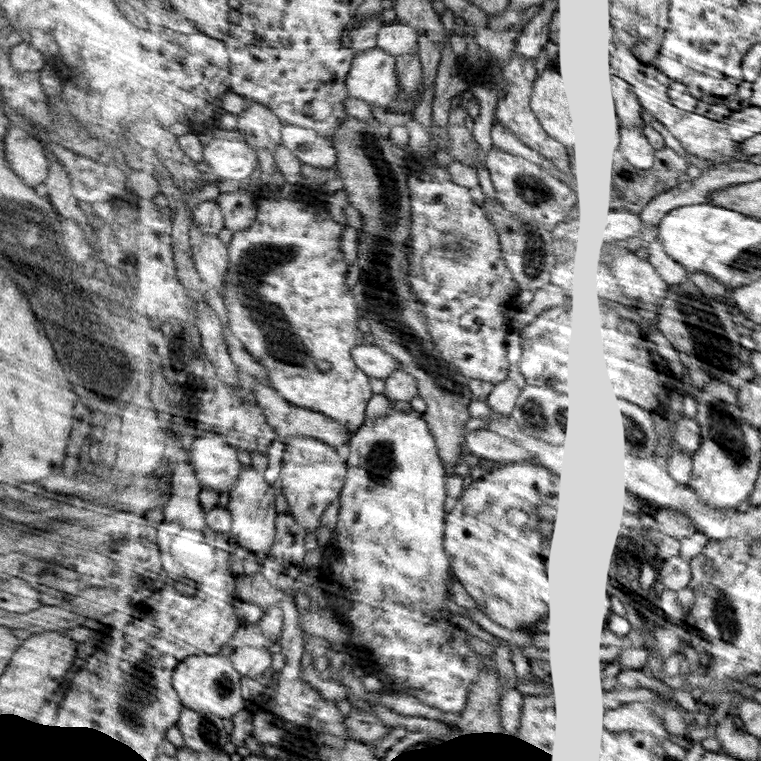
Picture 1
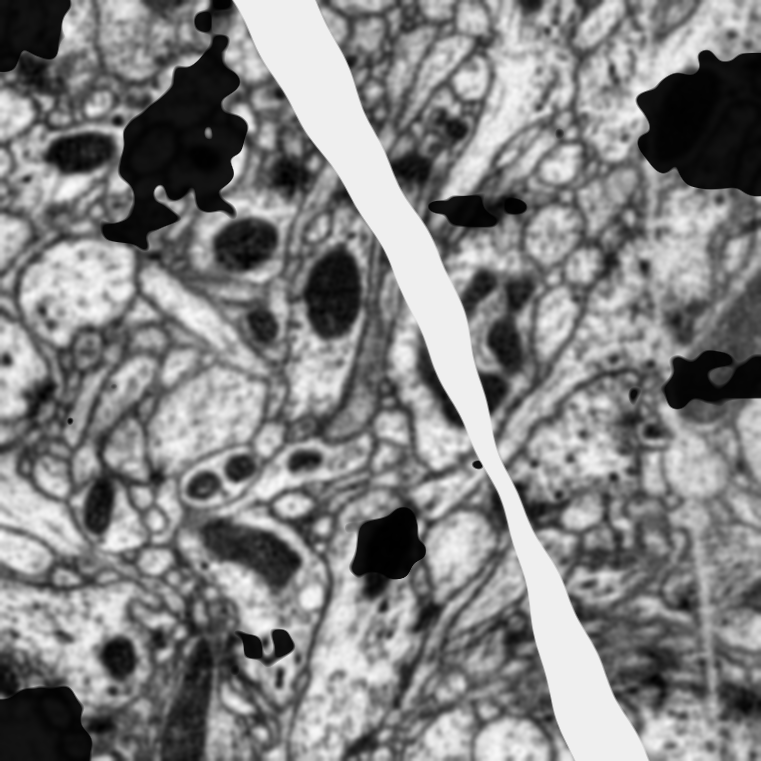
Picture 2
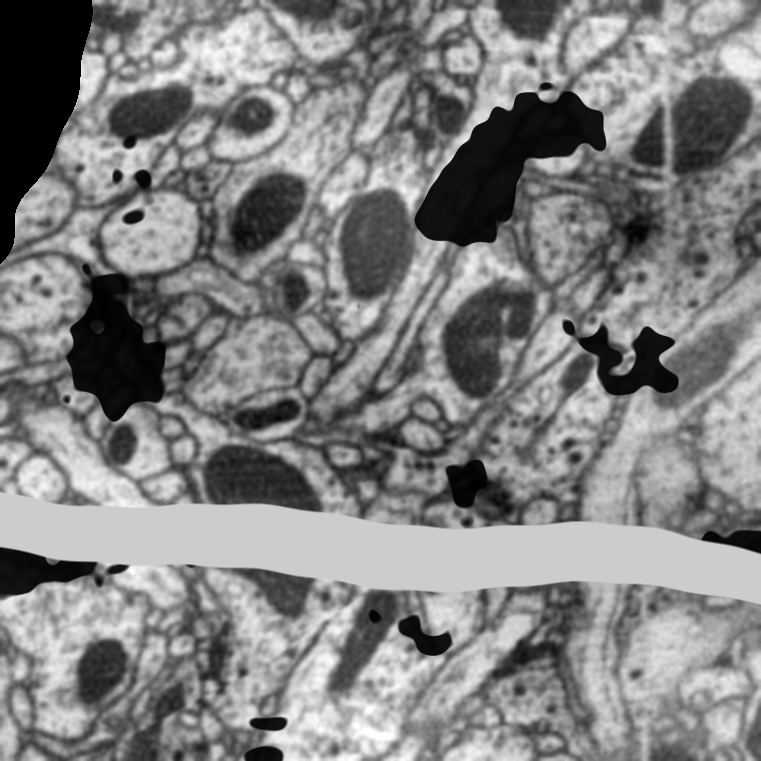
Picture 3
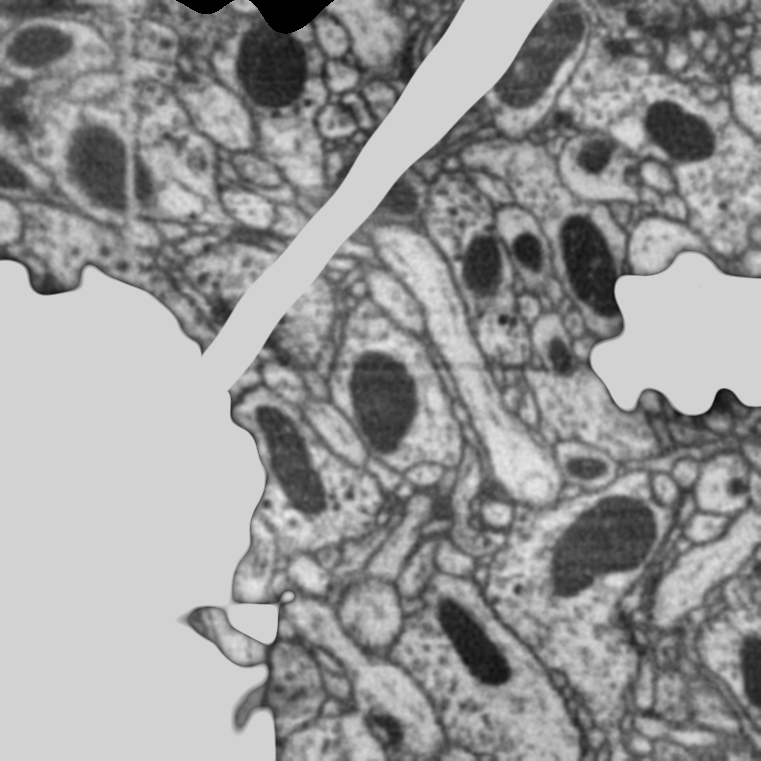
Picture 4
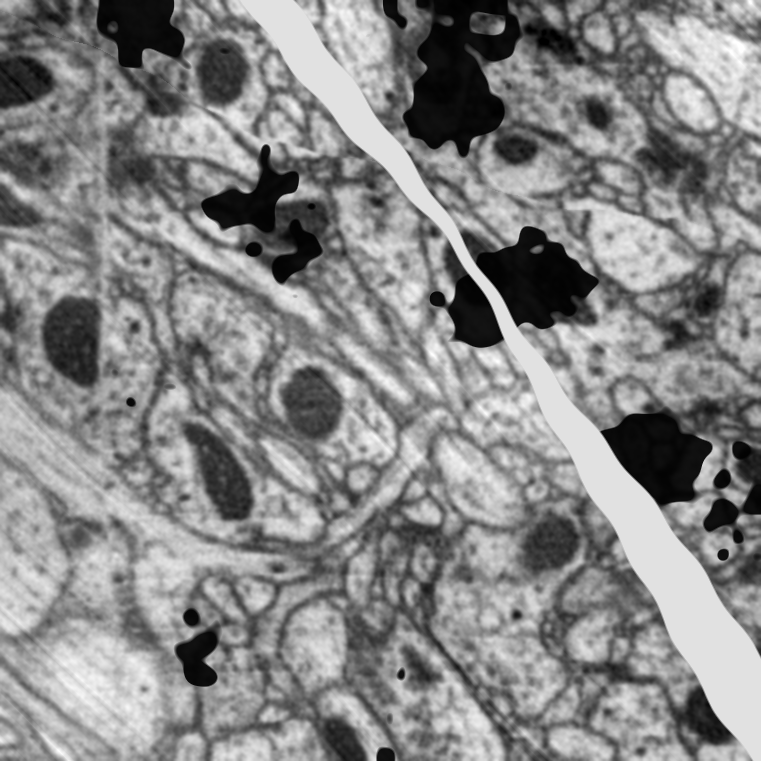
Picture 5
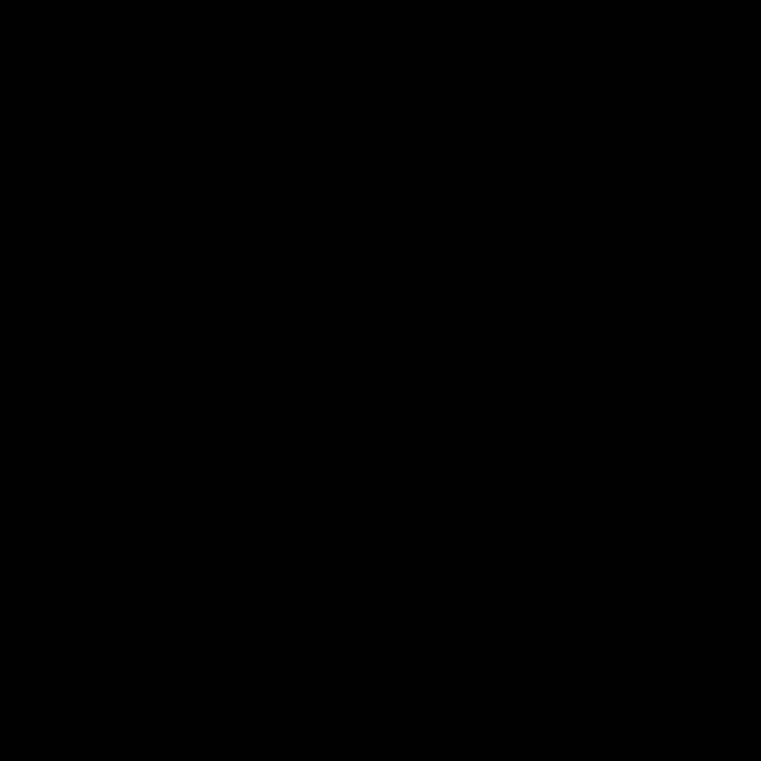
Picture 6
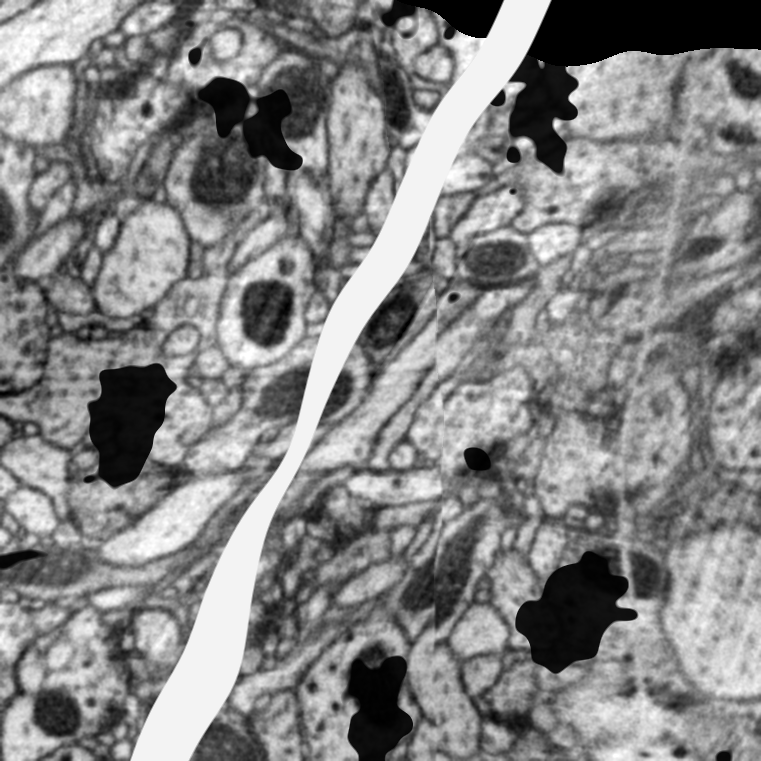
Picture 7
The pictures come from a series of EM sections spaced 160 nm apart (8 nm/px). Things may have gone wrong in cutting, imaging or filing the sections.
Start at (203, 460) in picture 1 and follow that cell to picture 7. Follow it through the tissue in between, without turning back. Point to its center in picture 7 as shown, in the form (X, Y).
(479, 630)

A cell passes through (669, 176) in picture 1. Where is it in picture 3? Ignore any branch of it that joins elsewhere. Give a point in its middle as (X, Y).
(200, 184)

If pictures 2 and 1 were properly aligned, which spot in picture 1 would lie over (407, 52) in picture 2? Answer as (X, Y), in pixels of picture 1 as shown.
(439, 32)

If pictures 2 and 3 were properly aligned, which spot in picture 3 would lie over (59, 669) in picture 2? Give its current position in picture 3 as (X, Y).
(44, 671)

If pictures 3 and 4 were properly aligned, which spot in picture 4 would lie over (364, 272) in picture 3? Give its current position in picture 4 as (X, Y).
(495, 316)

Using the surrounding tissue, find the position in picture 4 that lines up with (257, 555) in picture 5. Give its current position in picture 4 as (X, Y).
(319, 547)

